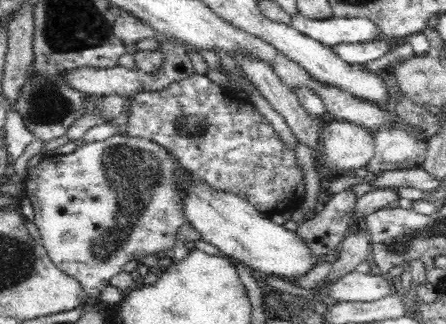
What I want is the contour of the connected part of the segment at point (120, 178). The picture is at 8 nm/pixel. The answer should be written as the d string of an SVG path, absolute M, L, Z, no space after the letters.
M118 133L104 141L84 143L69 154L46 156L30 169L22 196L32 202L34 223L53 263L81 283L89 301L96 301L110 279L123 271L122 265L170 250L178 243L178 229L186 223L182 187L192 176L160 144Z

